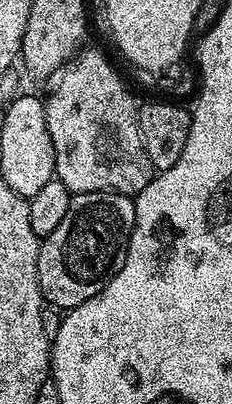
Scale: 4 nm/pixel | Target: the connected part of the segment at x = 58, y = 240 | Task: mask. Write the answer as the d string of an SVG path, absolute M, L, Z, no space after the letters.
M110 191L74 194L63 221L41 239L37 276L42 300L68 309L95 297L123 269L134 225L135 202L130 196Z

